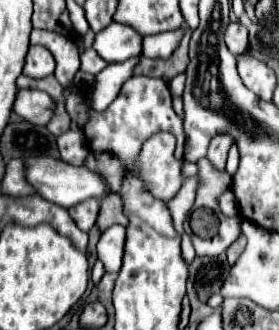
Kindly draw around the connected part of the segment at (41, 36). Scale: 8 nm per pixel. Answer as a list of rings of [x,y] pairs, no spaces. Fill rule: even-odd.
[[[34,29],[30,35],[30,43],[44,45],[46,49],[52,51],[52,55],[56,59],[56,79],[64,87],[70,85],[76,75],[76,69],[78,69],[78,47],[74,45],[74,41],[68,39],[66,35],[54,33],[54,31]]]

